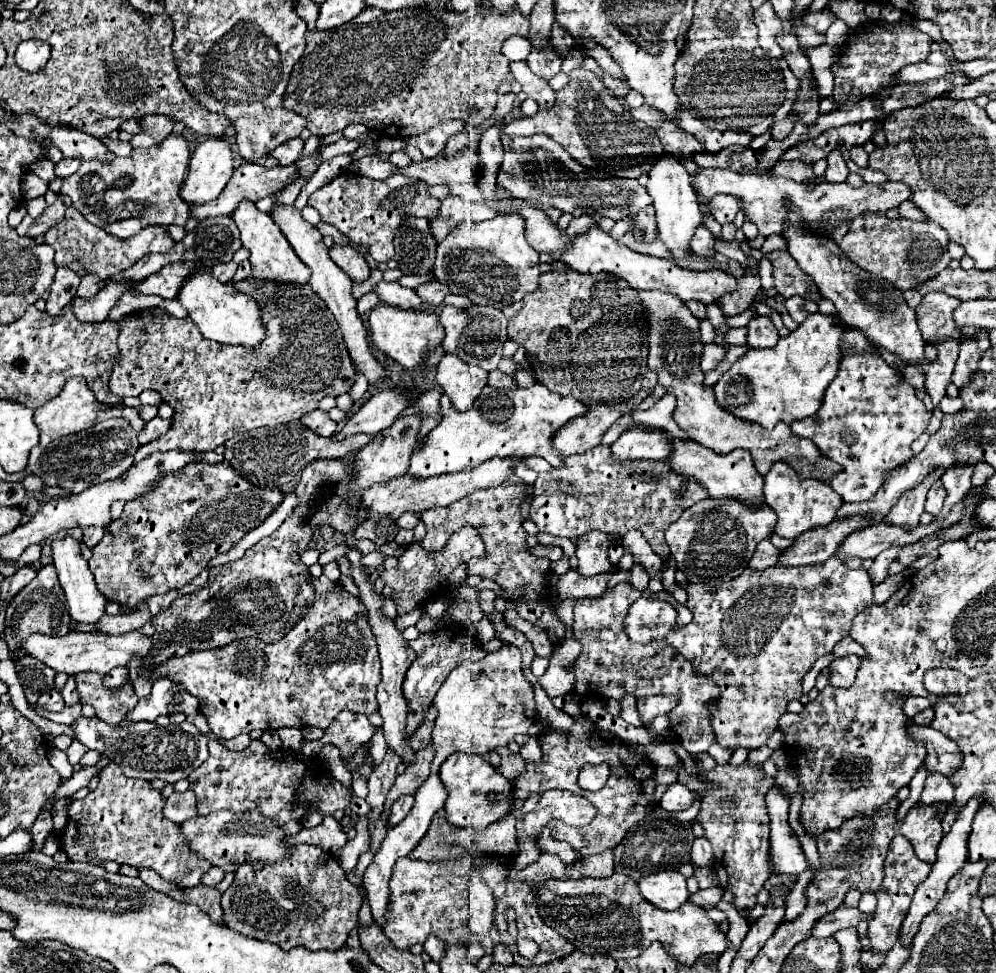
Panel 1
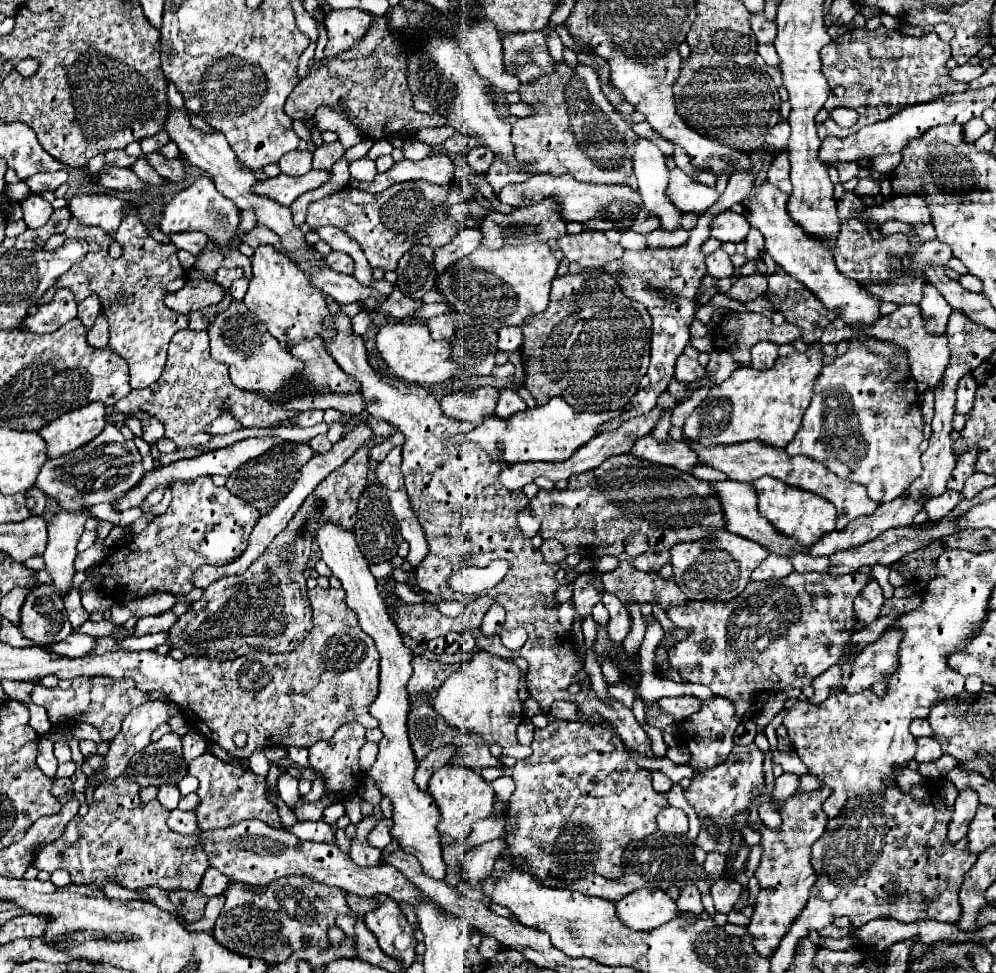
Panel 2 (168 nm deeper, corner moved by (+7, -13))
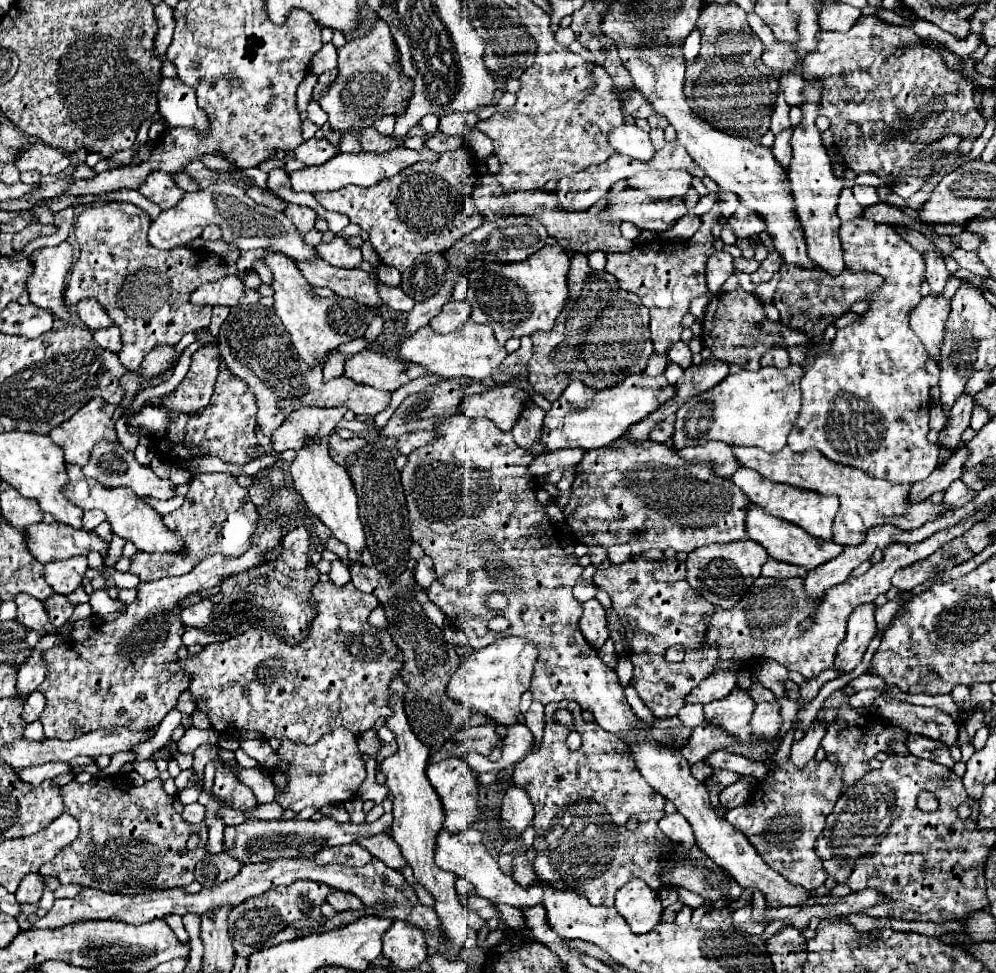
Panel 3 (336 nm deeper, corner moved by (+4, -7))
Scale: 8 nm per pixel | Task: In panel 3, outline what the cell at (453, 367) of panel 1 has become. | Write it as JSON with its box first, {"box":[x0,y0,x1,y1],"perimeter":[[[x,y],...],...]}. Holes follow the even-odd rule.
{"box":[459,385,529,431],"perimeter":[[[505,385],[493,391],[463,397],[463,401],[459,403],[459,411],[473,419],[479,417],[491,419],[499,429],[509,431],[515,425],[521,413],[521,405],[525,403],[527,397],[529,397],[527,391],[513,385]]]}

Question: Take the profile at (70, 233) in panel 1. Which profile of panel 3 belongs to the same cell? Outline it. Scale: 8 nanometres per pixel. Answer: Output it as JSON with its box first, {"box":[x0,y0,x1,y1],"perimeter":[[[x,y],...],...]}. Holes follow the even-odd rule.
{"box":[63,201,227,371],"perimeter":[[[111,201],[85,207],[75,219],[79,259],[71,267],[69,283],[63,295],[67,305],[77,305],[85,297],[95,297],[99,301],[99,305],[107,311],[113,323],[121,329],[123,347],[119,351],[119,359],[129,371],[139,369],[143,357],[147,357],[147,353],[151,353],[149,349],[155,349],[155,345],[177,345],[185,333],[207,327],[211,319],[211,305],[191,305],[189,295],[199,285],[207,281],[217,281],[227,275],[227,265],[207,251],[193,251],[185,247],[175,247],[169,251],[153,249],[153,245],[147,241],[149,225],[149,215],[133,203]]]}

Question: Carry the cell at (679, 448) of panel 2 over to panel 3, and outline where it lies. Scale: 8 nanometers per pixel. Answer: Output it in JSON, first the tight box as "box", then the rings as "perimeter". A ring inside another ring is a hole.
{"box":[669,441,739,477],"perimeter":[[[709,441],[705,445],[695,445],[695,447],[683,447],[683,449],[675,449],[669,443],[669,449],[675,451],[675,455],[683,457],[685,461],[703,461],[709,463],[711,469],[715,469],[715,473],[719,473],[721,477],[731,477],[737,469],[739,463],[731,453],[731,447],[719,441]]]}

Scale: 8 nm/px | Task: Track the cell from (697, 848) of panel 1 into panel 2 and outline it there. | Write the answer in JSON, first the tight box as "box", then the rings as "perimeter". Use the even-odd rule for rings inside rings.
{"box":[676,885,704,915],"perimeter":[[[686,885],[680,891],[680,897],[676,899],[676,911],[678,911],[678,915],[682,915],[682,913],[700,915],[704,911],[701,894],[696,885]]]}

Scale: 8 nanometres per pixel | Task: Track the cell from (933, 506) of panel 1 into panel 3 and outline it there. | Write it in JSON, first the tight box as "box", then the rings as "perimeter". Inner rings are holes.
{"box":[943,481,975,507],"perimeter":[[[955,481],[949,485],[949,489],[943,495],[943,503],[951,505],[951,507],[963,507],[967,501],[971,501],[975,497],[975,491],[971,491],[969,487],[965,487],[963,481]]]}

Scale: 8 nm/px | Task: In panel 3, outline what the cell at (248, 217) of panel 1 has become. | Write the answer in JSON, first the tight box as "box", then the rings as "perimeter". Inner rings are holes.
{"box":[263,253,373,365],"perimeter":[[[269,253],[263,261],[273,273],[273,281],[271,281],[271,289],[275,291],[273,309],[277,313],[277,317],[281,319],[281,323],[285,325],[287,333],[291,335],[291,343],[295,345],[299,359],[303,359],[307,365],[319,363],[321,355],[339,347],[341,343],[365,335],[365,329],[373,315],[373,313],[369,313],[367,305],[359,305],[353,299],[339,297],[339,295],[329,297],[329,299],[315,295],[313,287],[301,275],[301,271],[293,263],[293,259],[283,253]]]}

